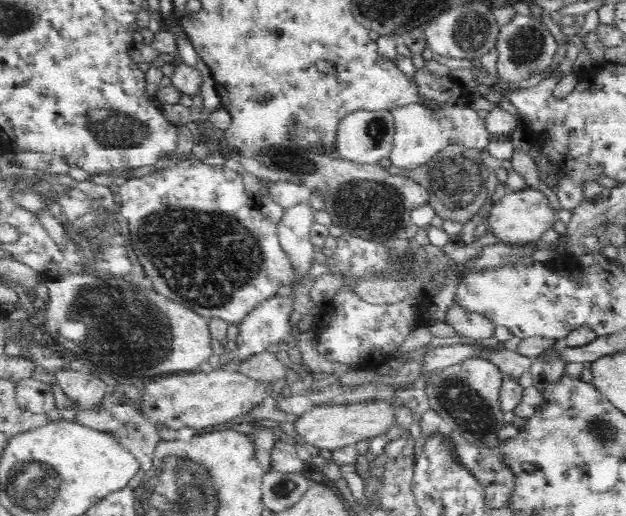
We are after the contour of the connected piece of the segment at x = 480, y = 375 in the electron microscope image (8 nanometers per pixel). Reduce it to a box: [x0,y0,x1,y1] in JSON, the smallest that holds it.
[426,356,506,460]

